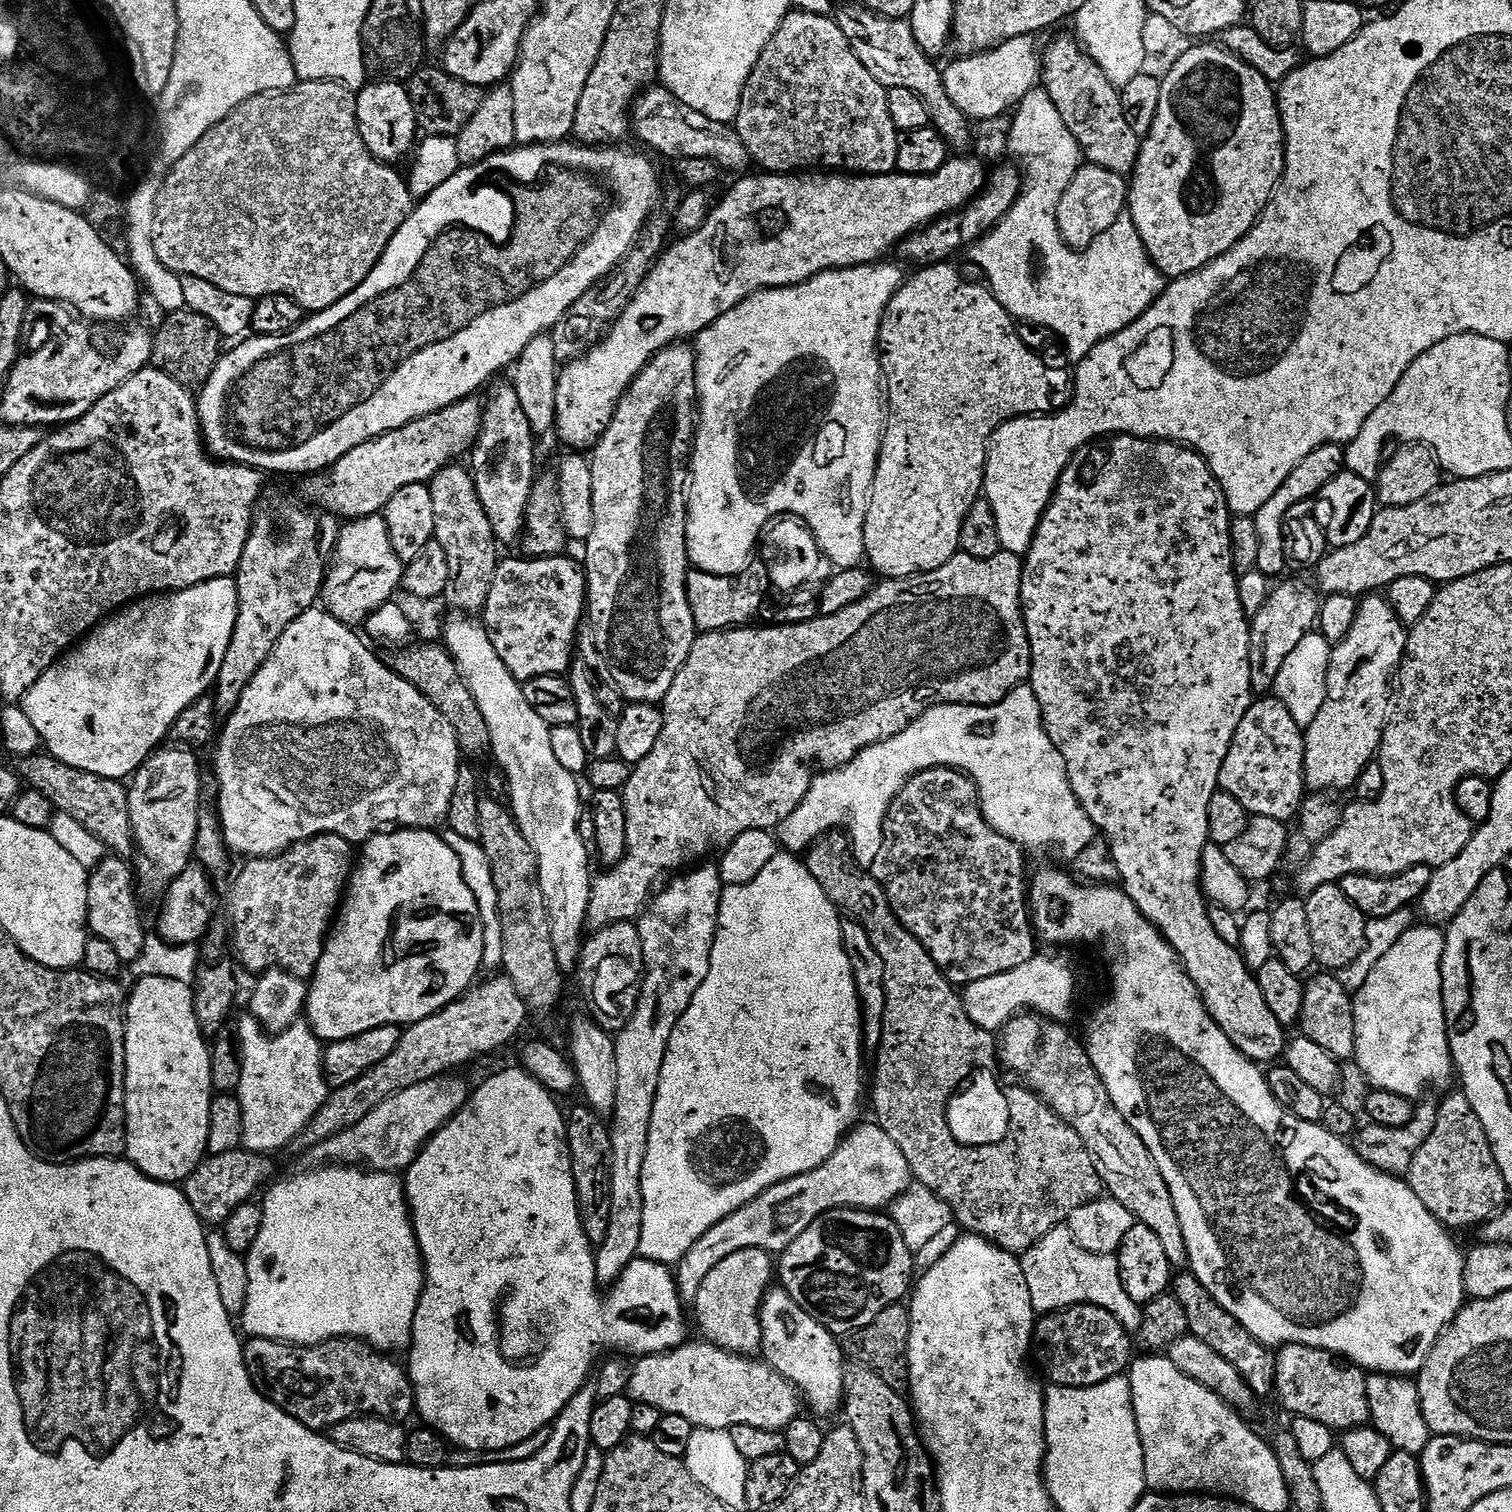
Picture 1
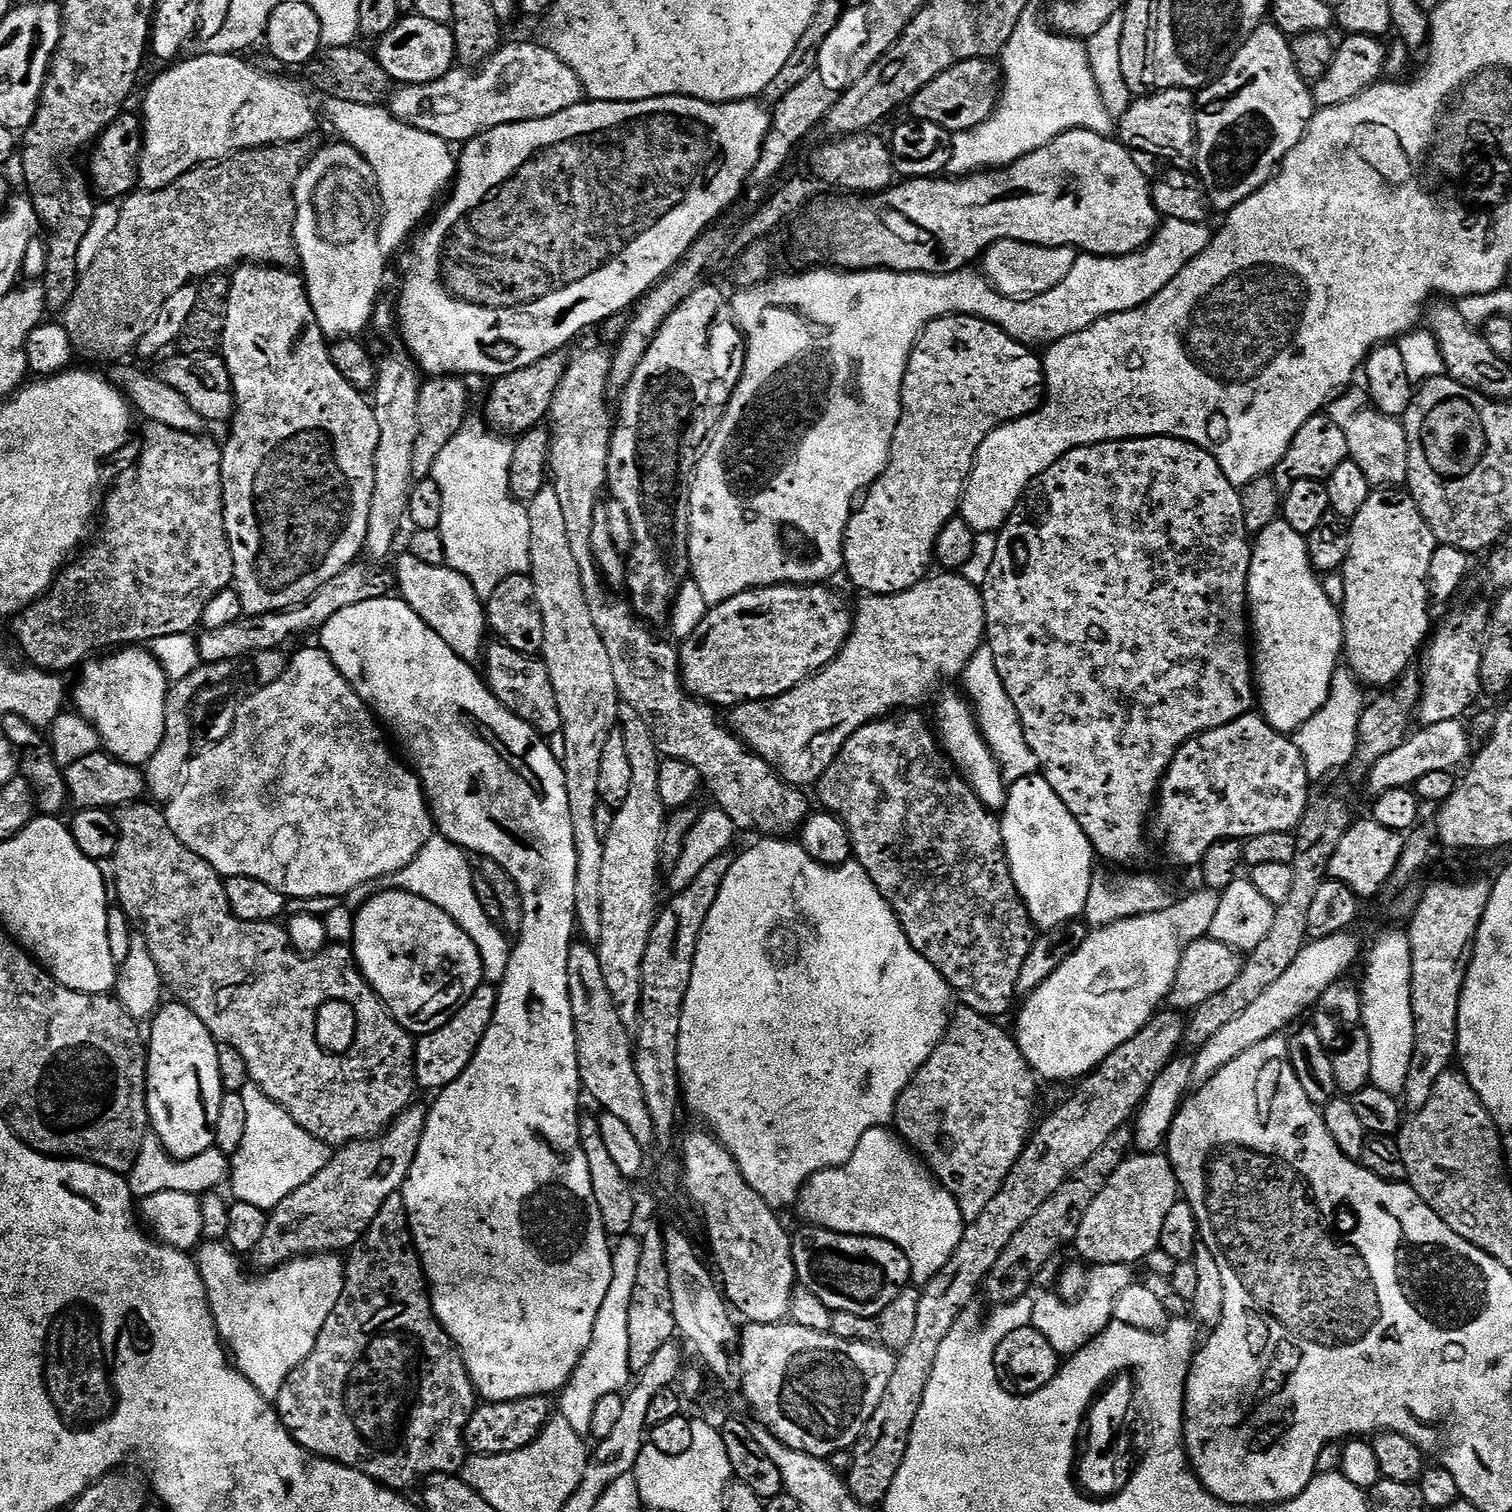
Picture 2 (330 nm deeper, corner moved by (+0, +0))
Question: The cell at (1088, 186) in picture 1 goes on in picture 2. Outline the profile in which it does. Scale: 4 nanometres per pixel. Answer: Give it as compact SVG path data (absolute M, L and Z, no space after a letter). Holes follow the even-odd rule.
M999 240L983 253L983 275L988 277L993 288L997 288L1003 296L1031 298L1058 286L1070 270L1074 270L1078 252L1075 248L1043 248L1037 244L1027 244L1017 240Z

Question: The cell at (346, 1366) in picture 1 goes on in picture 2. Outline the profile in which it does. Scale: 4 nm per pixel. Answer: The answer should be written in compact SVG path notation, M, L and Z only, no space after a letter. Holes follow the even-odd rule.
M400 1192L390 1194L390 1198L382 1202L382 1210L374 1214L374 1222L370 1222L366 1234L362 1234L359 1242L350 1249L350 1256L352 1261L349 1259L344 1265L344 1289L330 1318L326 1318L326 1326L322 1326L322 1330L316 1335L314 1350L310 1350L306 1362L298 1365L290 1374L290 1378L286 1378L282 1390L276 1395L274 1407L280 1421L286 1426L288 1433L304 1447L305 1452L312 1456L320 1456L324 1460L333 1460L342 1466L350 1466L366 1474L371 1480L383 1484L385 1488L408 1490L404 1488L412 1488L416 1483L417 1487L430 1476L450 1476L459 1473L466 1459L464 1431L466 1424L470 1422L470 1414L474 1414L478 1397L470 1374L462 1362L462 1354L457 1350L450 1334L446 1334L432 1309L432 1293L428 1287L428 1278L424 1274L424 1267L408 1225L406 1202Z

